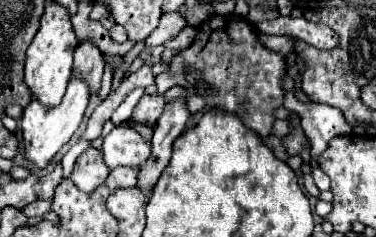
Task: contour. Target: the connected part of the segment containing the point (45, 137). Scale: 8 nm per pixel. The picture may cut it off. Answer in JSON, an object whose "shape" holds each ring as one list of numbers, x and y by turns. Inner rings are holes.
{"shape":[[71,76,67,92,61,100,59,106,45,106,39,100,31,100,29,106,23,110,21,118,21,128,23,128,23,144,25,144,25,154,31,162,35,162,39,168,45,168,47,162,61,150,63,144,69,142,69,138,75,134,75,130,81,126,85,108,89,104,89,84,81,76]]}

